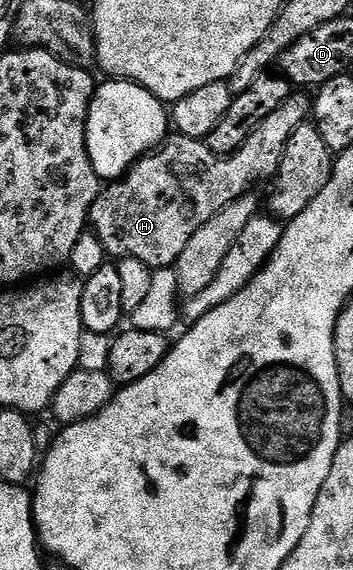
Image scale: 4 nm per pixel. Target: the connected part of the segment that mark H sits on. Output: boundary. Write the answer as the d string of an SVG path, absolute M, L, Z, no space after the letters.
M294 91L288 99L278 101L275 109L255 129L251 128L247 132L234 154L231 152L229 155L219 156L205 140L170 135L157 149L135 161L125 177L107 184L99 193L96 203L92 203L88 222L107 254L114 259L135 257L155 271L177 266L180 251L184 251L188 239L192 239L192 235L196 235L196 231L200 231L200 227L204 227L204 223L208 223L212 215L224 211L224 207L251 192L257 181L262 181L265 177L266 180L273 178L278 172L284 147L288 147L288 139L292 139L296 127L307 124L312 117L311 98L306 98L302 93L305 92Z

